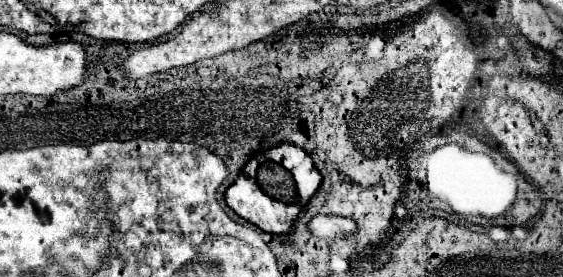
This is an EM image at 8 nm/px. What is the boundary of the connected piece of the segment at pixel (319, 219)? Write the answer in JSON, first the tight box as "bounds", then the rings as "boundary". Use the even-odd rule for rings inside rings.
{"bounds":[308,215,356,237],"boundary":[[[314,215],[308,221],[308,231],[314,237],[344,237],[348,233],[352,233],[356,229],[356,225],[350,219],[342,219],[342,217],[334,217],[334,215]]]}

